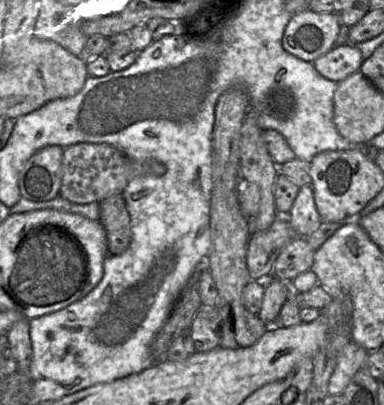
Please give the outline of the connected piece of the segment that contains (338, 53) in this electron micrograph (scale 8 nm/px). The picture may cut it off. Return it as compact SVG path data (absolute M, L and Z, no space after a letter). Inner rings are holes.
M346 43L333 47L314 60L313 65L323 77L338 83L350 74L360 71L363 60L356 44Z

